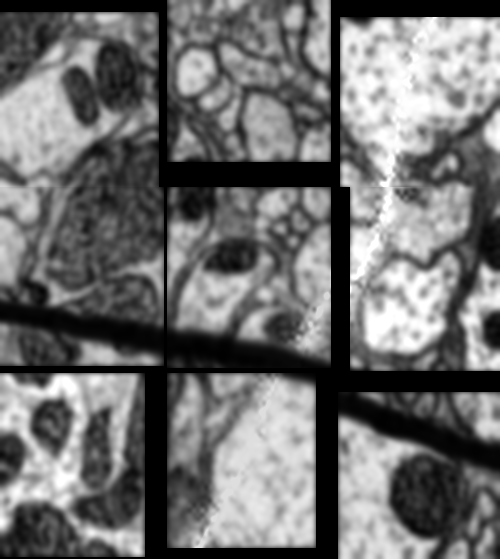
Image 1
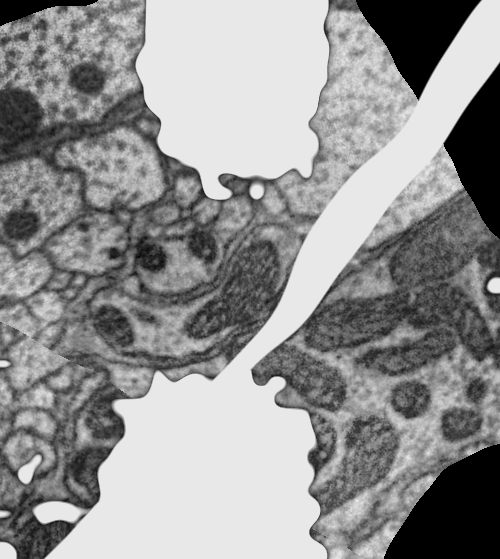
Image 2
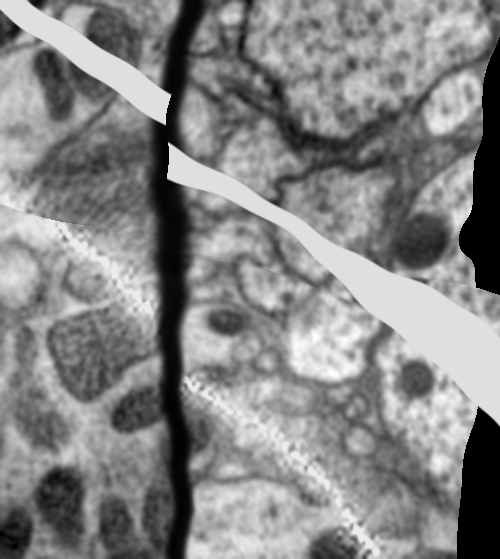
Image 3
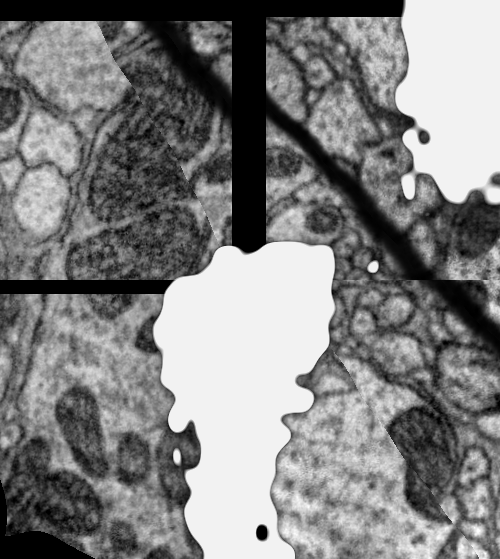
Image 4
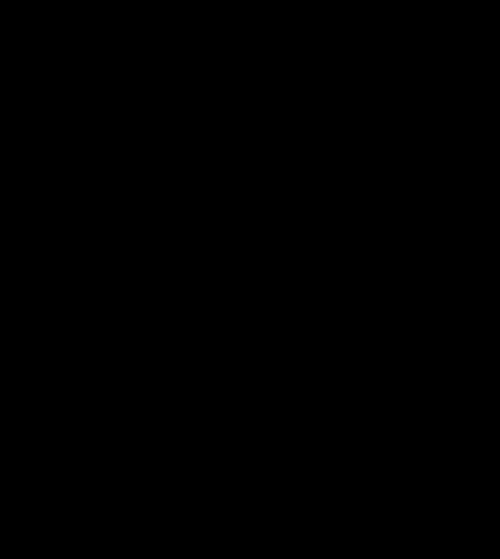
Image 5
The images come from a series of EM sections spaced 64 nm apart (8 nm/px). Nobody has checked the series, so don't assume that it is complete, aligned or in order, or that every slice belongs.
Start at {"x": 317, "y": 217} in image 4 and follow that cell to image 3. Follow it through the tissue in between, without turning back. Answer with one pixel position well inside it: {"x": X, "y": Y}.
{"x": 201, "y": 341}

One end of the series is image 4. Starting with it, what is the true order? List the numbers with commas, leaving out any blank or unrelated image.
4, 3, 1, 2

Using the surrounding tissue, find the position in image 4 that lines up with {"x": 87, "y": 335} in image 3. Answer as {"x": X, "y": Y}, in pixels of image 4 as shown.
{"x": 105, "y": 258}

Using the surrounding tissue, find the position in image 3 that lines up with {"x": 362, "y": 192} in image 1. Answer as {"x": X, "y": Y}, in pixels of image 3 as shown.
{"x": 272, "y": 174}

